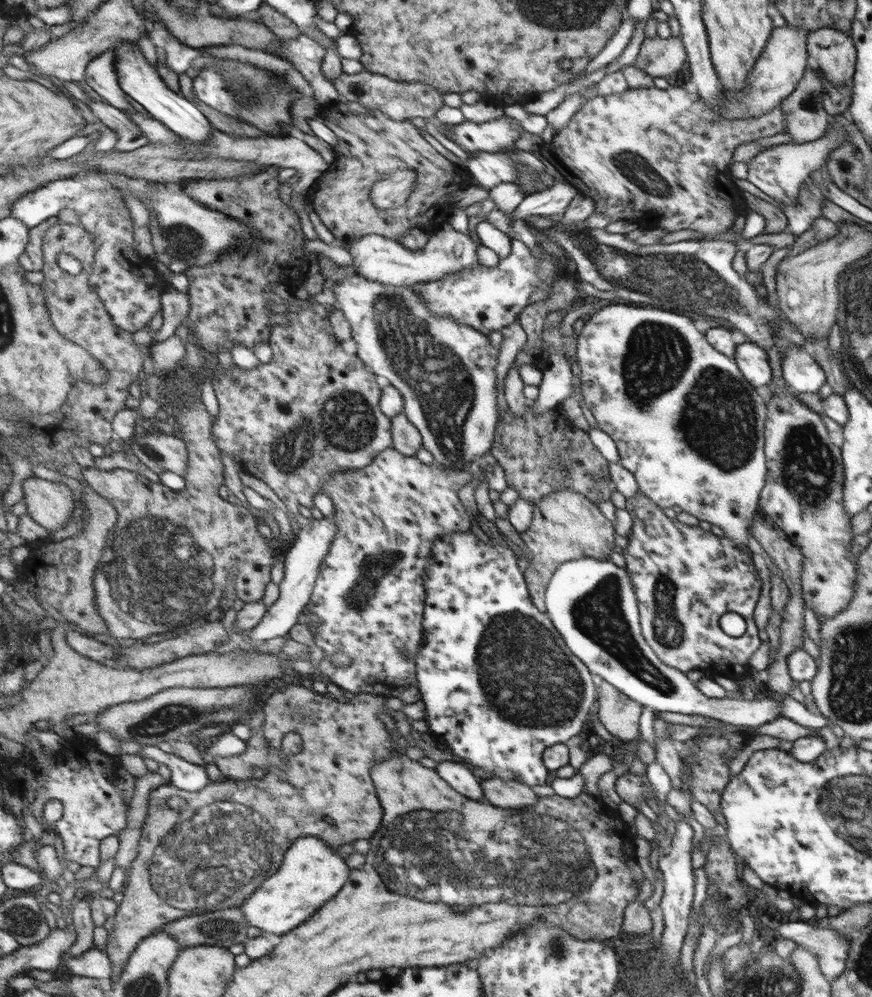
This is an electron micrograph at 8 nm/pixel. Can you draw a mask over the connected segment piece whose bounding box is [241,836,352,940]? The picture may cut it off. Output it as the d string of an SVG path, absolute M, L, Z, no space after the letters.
M319 836L300 837L286 853L283 867L266 880L260 889L245 902L242 911L246 913L251 926L257 926L278 940L278 934L288 934L308 918L312 918L326 902L337 897L352 874L346 859Z

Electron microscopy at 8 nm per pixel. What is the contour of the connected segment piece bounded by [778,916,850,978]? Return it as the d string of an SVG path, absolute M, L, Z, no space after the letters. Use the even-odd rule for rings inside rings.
M792 916L782 921L778 934L780 938L794 940L804 950L816 955L823 975L838 978L845 969L850 939L836 930L820 928Z

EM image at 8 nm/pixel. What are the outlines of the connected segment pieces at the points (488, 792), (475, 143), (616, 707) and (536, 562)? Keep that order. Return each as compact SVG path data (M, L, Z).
M493 776L480 781L486 802L500 808L518 808L533 805L539 797L523 782Z
M504 115L501 119L491 120L490 122L483 122L476 124L468 120L456 124L451 130L445 130L445 124L440 127L440 131L448 140L457 143L462 150L470 153L470 155L482 152L499 153L502 149L508 149L513 146L520 137L522 137L525 130L519 120L510 118Z
M604 681L598 694L598 706L599 720L612 736L624 742L641 739L638 721L643 706L640 703Z
M560 489L541 497L533 507L530 526L519 534L532 553L525 577L538 610L547 610L545 593L558 566L577 558L607 559L615 551L614 525L598 504L578 491Z

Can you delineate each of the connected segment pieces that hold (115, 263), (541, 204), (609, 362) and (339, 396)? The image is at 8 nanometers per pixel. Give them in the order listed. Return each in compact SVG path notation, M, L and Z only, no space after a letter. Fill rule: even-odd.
M126 205L114 215L102 215L98 211L78 214L82 224L92 235L97 246L97 262L90 284L97 290L110 314L126 330L139 332L146 328L154 316L163 310L163 295L170 292L170 284L156 269L155 260L143 257L134 246L134 220Z
M553 182L550 189L540 193L526 195L518 204L511 219L525 221L527 216L550 218L551 222L559 222L576 194L580 194L577 185L568 182Z
M619 303L606 304L601 309L598 309L596 313L591 316L587 321L585 321L584 329L577 335L577 368L580 370L581 374L581 386L583 391L582 398L584 398L584 404L591 410L594 418L596 419L596 424L600 430L606 432L612 437L612 440L616 443L617 451L619 452L619 462L624 468L627 468L632 474L634 474L637 480L637 485L639 486L639 492L644 493L646 496L650 497L659 507L671 511L672 506L680 506L684 512L688 514L693 514L699 520L706 520L710 524L715 524L720 526L725 532L726 537L734 539L737 545L743 550L748 551L751 555L752 552L748 548L748 535L751 535L751 526L753 523L753 516L758 506L758 500L761 500L760 490L764 488L764 480L766 480L767 466L766 459L764 458L764 420L766 420L766 404L762 400L762 396L754 390L754 386L748 382L744 374L742 374L741 369L737 366L736 360L730 358L729 356L722 354L718 351L710 342L706 342L707 338L704 338L702 332L698 332L692 324L690 318L686 316L680 316L680 313L666 312L666 310L654 310L654 308L634 308L634 306L622 306Z
M291 296L289 301L290 309L285 313L285 316L289 319L288 325L276 325L270 334L270 340L268 340L273 352L269 363L261 363L255 369L243 369L234 364L231 371L225 371L220 363L214 367L213 384L220 401L220 413L213 427L213 432L221 450L233 458L237 466L267 483L291 512L299 513L302 506L309 509L315 508L314 496L320 494L320 492L325 492L323 480L332 472L351 471L352 469L366 468L373 464L377 454L384 452L392 444L392 434L390 434L389 416L380 412L381 408L378 408L378 402L381 402L380 394L383 392L380 392L380 388L376 384L376 376L374 376L373 371L367 368L366 362L358 354L348 354L344 350L339 336L332 328L333 322L328 306L298 296Z

